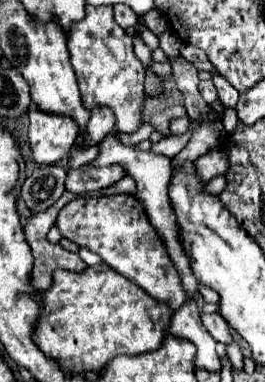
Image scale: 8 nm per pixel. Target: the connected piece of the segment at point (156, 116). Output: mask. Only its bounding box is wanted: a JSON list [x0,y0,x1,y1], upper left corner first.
[141,93,185,137]

